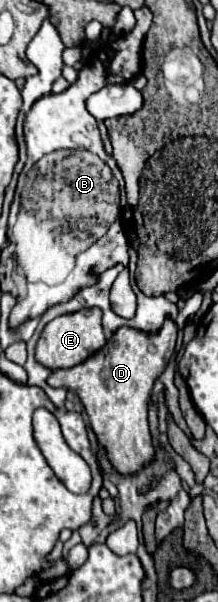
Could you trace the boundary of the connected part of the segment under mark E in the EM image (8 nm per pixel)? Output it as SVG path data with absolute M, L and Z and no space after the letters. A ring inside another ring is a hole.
M98 308L80 310L76 314L58 316L46 324L36 346L36 360L50 370L72 368L78 366L80 362L86 362L92 354L96 354L104 346L106 346L106 336L102 328L102 312Z

